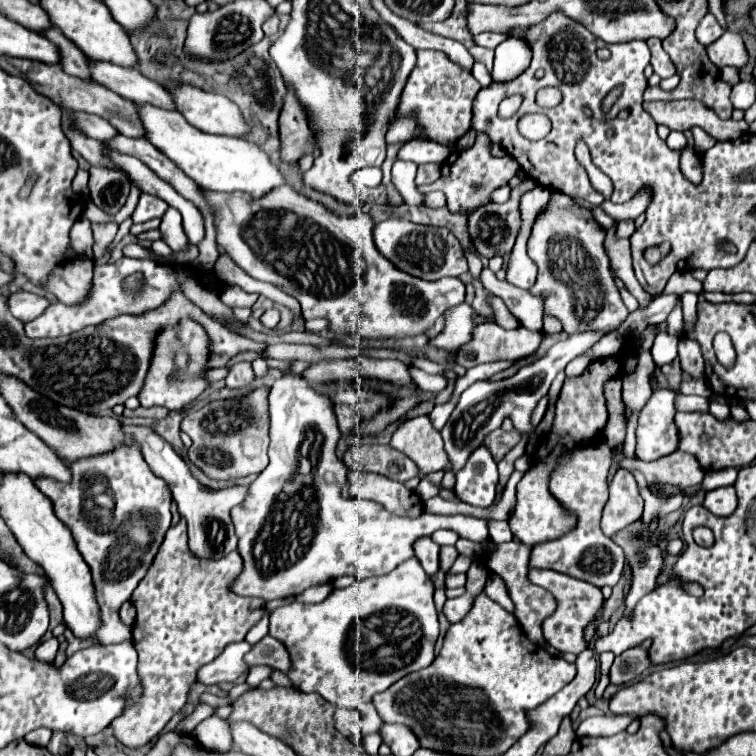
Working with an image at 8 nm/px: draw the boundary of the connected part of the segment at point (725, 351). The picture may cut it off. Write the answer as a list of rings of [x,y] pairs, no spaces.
[[[725,332],[716,334],[713,340],[713,348],[716,356],[718,356],[718,360],[720,360],[724,366],[732,366],[732,364],[734,364],[736,352],[734,352],[734,347],[728,334]]]

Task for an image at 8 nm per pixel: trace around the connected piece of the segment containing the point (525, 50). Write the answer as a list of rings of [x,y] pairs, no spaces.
[[[508,38],[496,46],[496,62],[492,70],[492,80],[498,84],[518,78],[530,64],[532,52],[522,38]]]

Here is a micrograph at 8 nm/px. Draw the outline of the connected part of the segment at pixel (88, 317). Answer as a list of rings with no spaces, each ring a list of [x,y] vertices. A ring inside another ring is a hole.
[[[122,256],[120,260],[116,260],[112,264],[102,264],[102,266],[98,264],[94,268],[94,280],[92,280],[90,294],[82,300],[82,304],[76,304],[76,306],[66,306],[60,302],[52,304],[42,316],[38,316],[36,320],[30,320],[26,324],[26,336],[30,336],[30,338],[66,336],[76,330],[82,330],[84,326],[102,324],[104,320],[118,316],[118,314],[140,314],[140,312],[158,308],[160,304],[164,304],[164,300],[168,300],[170,292],[180,288],[176,278],[178,278],[176,272],[172,272],[168,266],[162,266],[154,260],[138,260],[138,258]],[[136,272],[142,274],[142,284],[136,292],[126,292],[122,282]]]

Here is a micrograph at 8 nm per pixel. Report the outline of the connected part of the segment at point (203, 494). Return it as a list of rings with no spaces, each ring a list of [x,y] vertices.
[[[122,426],[122,432],[128,438],[132,438],[140,444],[142,456],[144,456],[146,464],[150,466],[150,470],[170,486],[172,496],[178,504],[178,510],[188,522],[188,548],[190,548],[190,552],[196,558],[202,558],[202,560],[218,560],[218,558],[230,554],[236,548],[236,542],[238,542],[236,534],[234,534],[234,528],[232,528],[230,510],[236,504],[240,504],[240,500],[244,500],[246,486],[236,486],[236,488],[226,488],[226,490],[212,492],[212,490],[200,486],[196,482],[196,478],[190,474],[188,464],[150,426]]]

